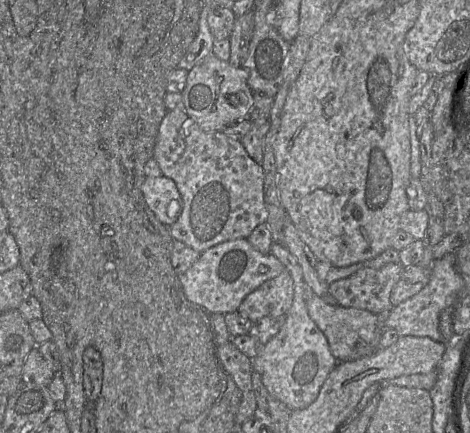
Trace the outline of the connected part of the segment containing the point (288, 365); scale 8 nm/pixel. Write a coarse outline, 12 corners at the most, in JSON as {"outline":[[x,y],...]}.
{"outline":[[271,252],[293,280],[278,333],[252,359],[272,397],[308,407],[337,364],[308,314],[302,269]]}

